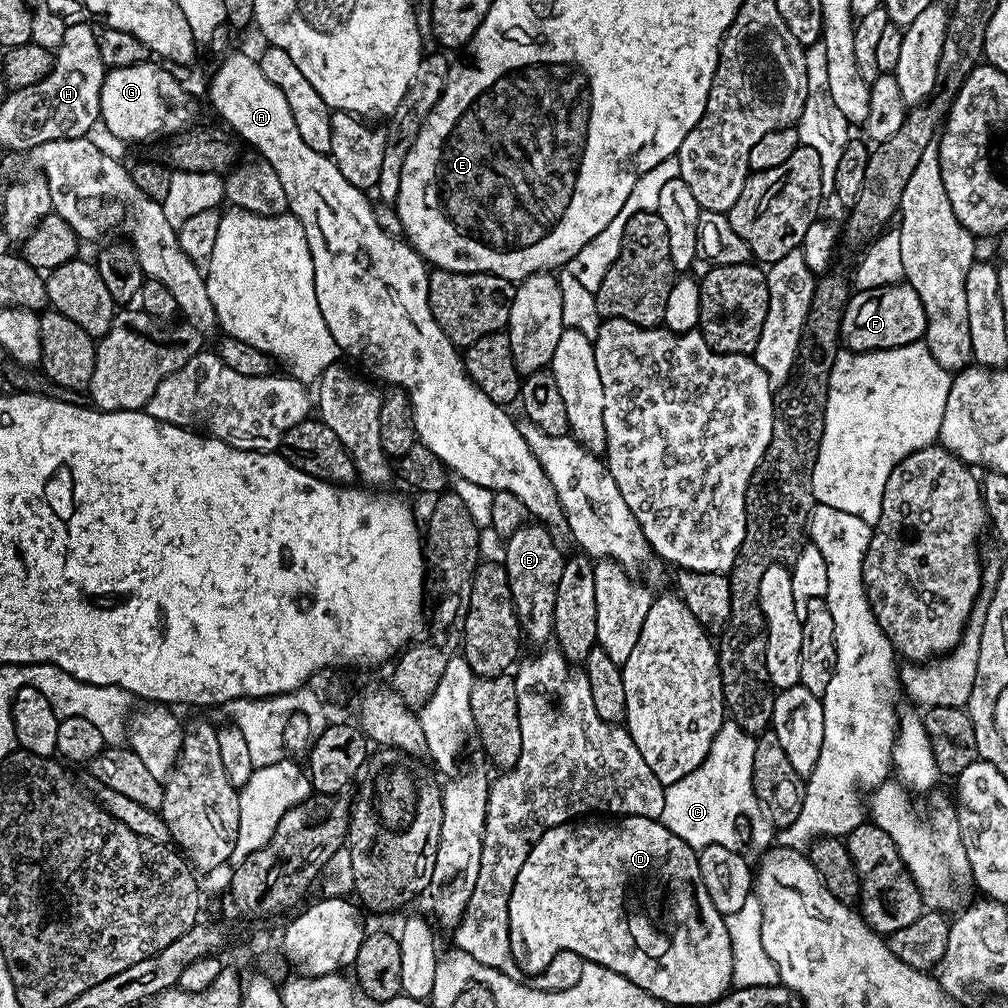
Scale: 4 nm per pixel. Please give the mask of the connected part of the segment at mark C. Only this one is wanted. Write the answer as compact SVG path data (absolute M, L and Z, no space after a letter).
M725 719L714 742L711 743L706 759L702 764L692 771L685 778L678 782L667 785L664 789L663 808L660 821L671 833L677 834L687 845L694 849L705 848L706 845L726 846L727 849L736 848L736 822L744 816L752 819L753 825L750 828L750 844L756 848L757 853L764 853L776 840L776 828L771 819L765 818L764 808L760 803L753 789L753 766L756 739L751 733L746 733L732 719Z

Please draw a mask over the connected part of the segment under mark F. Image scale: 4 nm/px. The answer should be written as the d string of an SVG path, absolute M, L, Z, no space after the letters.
M907 282L887 284L881 288L862 288L849 295L840 323L840 343L849 352L890 350L923 341L925 330L926 314L918 294Z

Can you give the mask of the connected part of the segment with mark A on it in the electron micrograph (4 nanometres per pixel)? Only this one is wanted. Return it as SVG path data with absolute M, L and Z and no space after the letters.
M234 52L220 60L225 59L217 66L216 73L208 84L208 96L212 99L217 114L225 120L223 123L241 141L244 139L250 147L256 148L255 155L265 160L282 181L282 190L286 190L288 212L296 216L298 222L302 222L302 230L310 246L318 310L322 310L322 318L341 353L357 360L369 372L364 371L369 377L377 376L378 379L385 380L388 386L404 391L412 407L417 441L432 450L449 473L489 488L492 493L514 494L514 498L522 502L525 513L533 521L543 524L549 530L567 529L568 523L558 496L554 494L554 488L550 486L550 480L546 478L542 466L534 458L517 421L508 417L507 407L494 403L468 377L457 345L452 343L442 326L438 326L428 301L429 265L412 249L411 244L399 235L391 236L380 225L380 220L372 209L373 201L364 197L367 196L365 189L350 186L350 182L342 178L342 170L338 170L331 155L310 150L310 146L306 146L302 134L298 134L298 126L294 123L294 114L290 114L286 97L282 90L278 90L278 86L274 86L274 82L270 82L270 78L266 78L266 74L262 74L259 59L255 55Z

